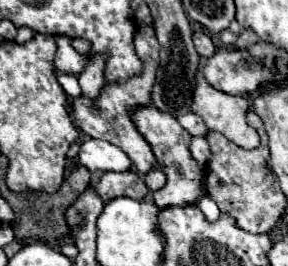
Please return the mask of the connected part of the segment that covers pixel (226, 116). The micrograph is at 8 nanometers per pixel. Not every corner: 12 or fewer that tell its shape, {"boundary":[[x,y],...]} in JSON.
{"boundary":[[197,72],[191,110],[209,130],[237,146],[257,148],[245,122],[249,100],[213,90]]}

